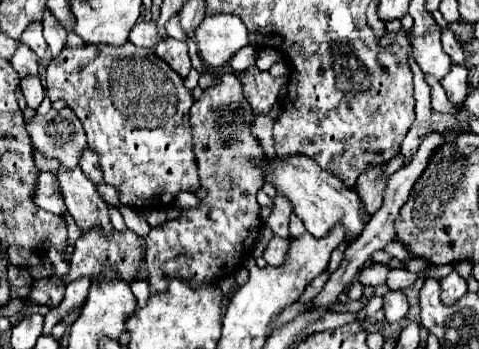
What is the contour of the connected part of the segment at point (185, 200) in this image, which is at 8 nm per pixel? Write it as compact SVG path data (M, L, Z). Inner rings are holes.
M180 192L175 202L182 209L197 208L200 205L200 199L191 192Z

